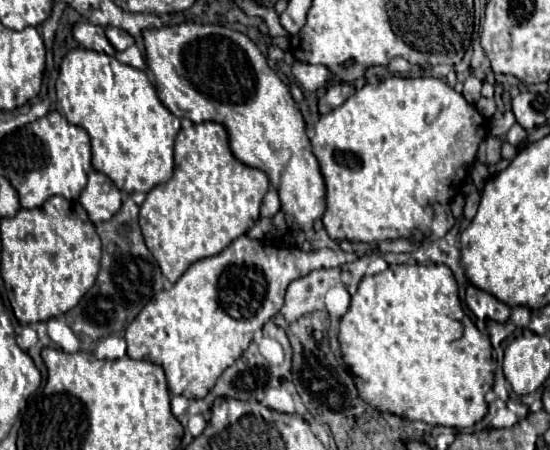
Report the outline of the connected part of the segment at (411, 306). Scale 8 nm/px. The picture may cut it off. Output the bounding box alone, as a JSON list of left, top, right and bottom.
[339,265,494,429]

